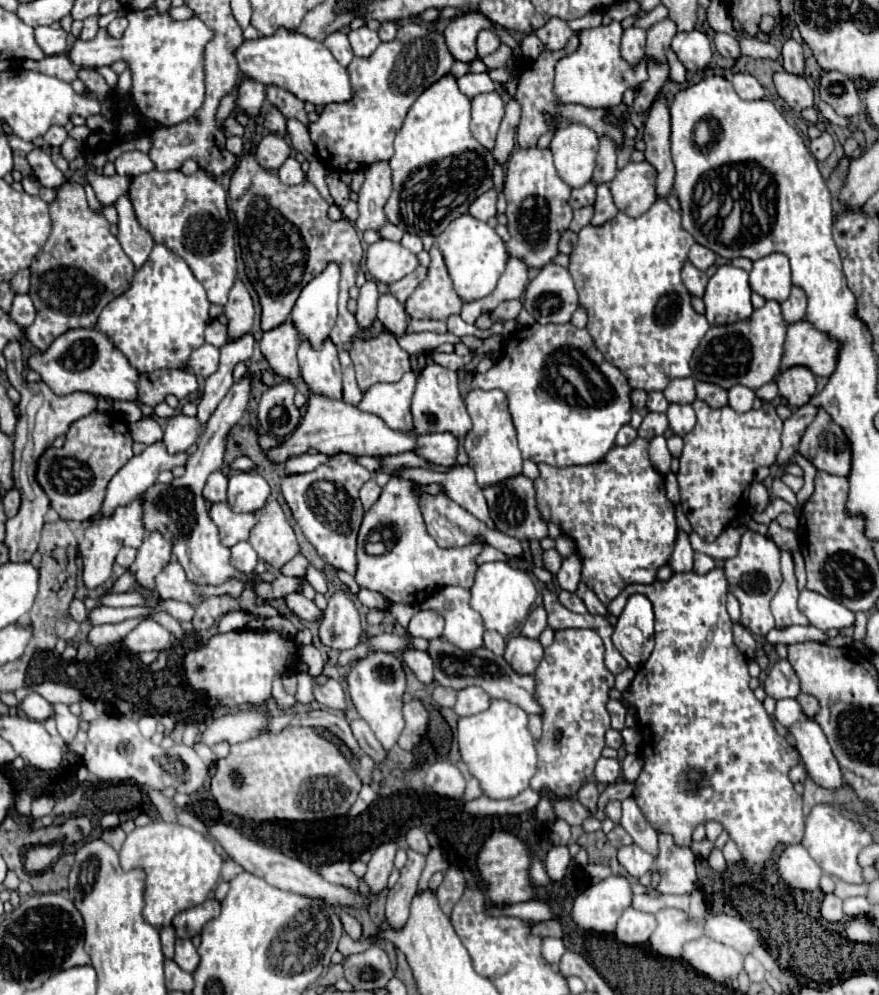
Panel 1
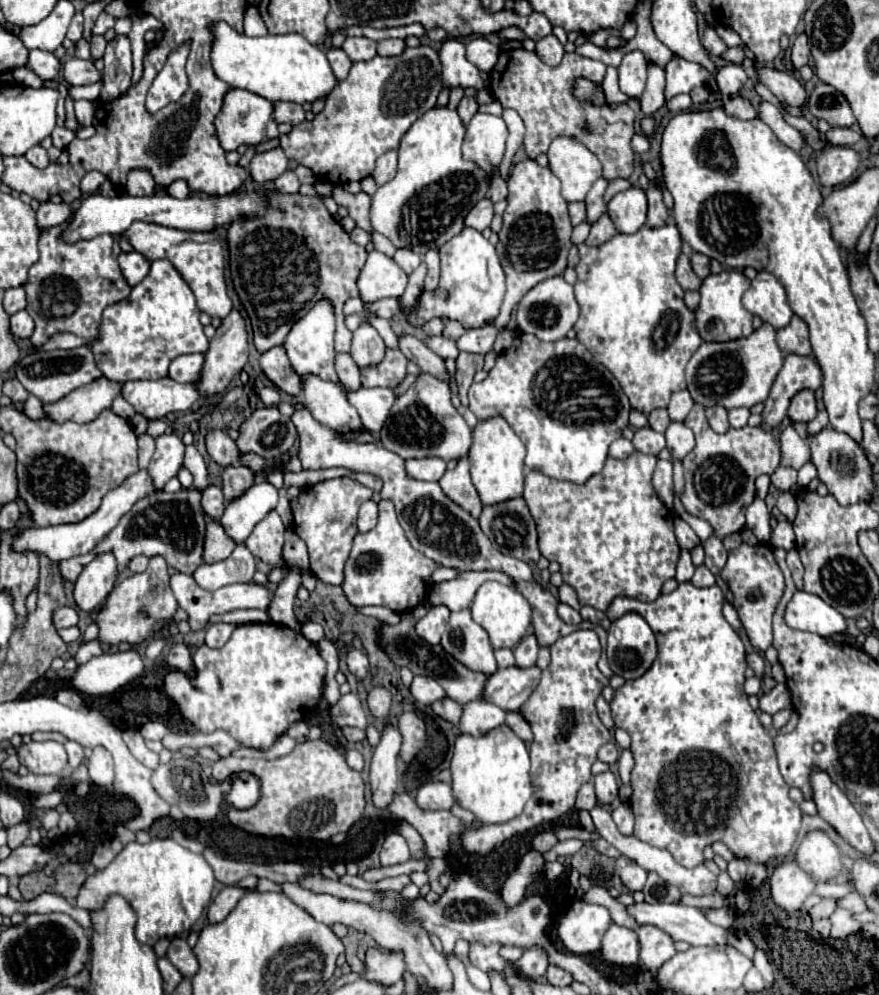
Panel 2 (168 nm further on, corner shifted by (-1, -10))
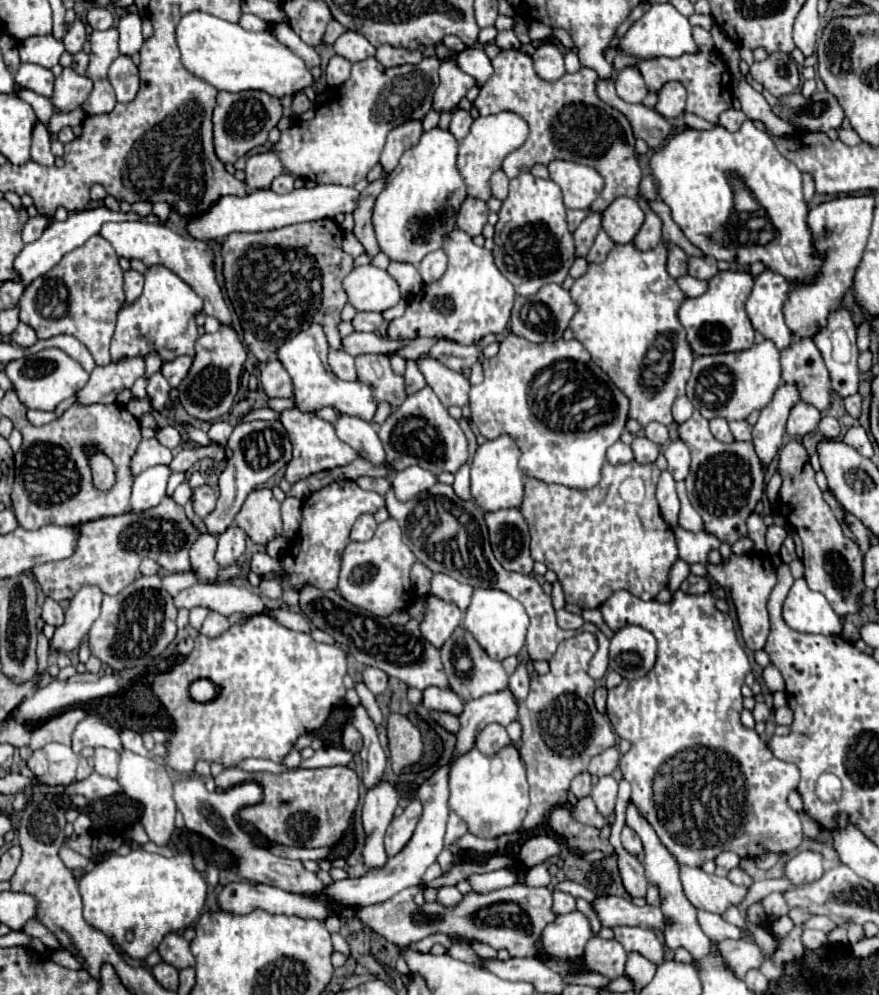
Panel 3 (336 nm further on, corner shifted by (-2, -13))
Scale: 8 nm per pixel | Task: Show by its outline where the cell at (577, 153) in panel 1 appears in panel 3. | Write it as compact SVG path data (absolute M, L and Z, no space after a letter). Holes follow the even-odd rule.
M550 161L550 179L560 185L564 205L570 209L588 209L604 187L602 175L588 165L574 161Z

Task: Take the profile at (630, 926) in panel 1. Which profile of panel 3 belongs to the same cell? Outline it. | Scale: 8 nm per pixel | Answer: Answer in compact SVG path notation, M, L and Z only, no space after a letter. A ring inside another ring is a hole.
M598 935L588 941L584 951L584 967L588 971L602 973L610 979L624 975L626 961L628 961L628 953L618 941L602 939Z

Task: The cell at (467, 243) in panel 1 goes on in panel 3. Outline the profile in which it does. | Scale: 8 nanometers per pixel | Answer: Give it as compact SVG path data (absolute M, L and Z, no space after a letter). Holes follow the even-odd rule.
M462 229L446 235L444 253L448 255L446 273L442 279L424 285L418 297L410 301L406 313L390 321L388 337L442 337L470 345L488 333L498 335L506 329L514 303L514 287L494 265L492 253L478 247Z

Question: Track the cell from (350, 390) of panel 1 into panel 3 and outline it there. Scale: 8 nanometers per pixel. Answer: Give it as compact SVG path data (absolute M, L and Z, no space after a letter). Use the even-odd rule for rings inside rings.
M330 351L328 363L336 377L342 381L356 381L356 367L354 367L354 357L348 355L346 351Z

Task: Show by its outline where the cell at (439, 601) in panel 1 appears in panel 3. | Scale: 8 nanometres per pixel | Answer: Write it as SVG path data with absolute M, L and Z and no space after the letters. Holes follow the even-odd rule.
M458 627L454 629L454 633L450 635L450 639L442 645L442 663L444 663L444 669L448 673L448 679L450 679L450 685L454 689L454 693L458 693L464 701L468 699L476 699L480 695L486 695L486 693L496 693L496 691L502 691L508 687L508 675L502 667L500 661L494 661L488 657L488 653L478 645L478 641L474 641L474 635L468 633L464 627ZM460 647L466 651L466 655L472 659L472 669L468 673L464 673L462 677L456 673L456 657L460 657Z

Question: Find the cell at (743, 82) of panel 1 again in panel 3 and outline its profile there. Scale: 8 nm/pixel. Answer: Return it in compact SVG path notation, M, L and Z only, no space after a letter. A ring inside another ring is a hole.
M734 107L726 109L726 111L720 115L720 125L722 125L722 127L726 127L728 131L736 131L744 121L746 121L744 111L734 109Z

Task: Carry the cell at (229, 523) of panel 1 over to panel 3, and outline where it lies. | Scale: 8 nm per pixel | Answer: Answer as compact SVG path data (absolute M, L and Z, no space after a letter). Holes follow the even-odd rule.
M202 533L198 541L190 549L190 561L192 569L204 579L204 581L214 581L218 575L218 563L214 561L218 537L212 533Z

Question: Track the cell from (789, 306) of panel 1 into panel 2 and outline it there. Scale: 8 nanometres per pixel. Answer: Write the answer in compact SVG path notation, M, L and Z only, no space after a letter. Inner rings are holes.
M793 316L789 326L785 326L783 330L777 332L777 346L785 354L809 356L811 354L811 344L809 344L807 324L799 316Z

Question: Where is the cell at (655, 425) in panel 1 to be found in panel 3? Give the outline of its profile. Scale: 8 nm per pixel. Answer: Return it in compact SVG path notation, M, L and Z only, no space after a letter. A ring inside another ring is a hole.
M636 435L632 441L632 451L634 451L634 459L638 463L654 463L660 453L660 447L654 445L654 441L650 441L648 437Z

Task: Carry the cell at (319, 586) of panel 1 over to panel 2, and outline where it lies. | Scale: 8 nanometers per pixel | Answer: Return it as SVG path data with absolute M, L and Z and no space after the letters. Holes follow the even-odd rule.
M287 528L285 532L285 544L283 544L283 558L287 562L287 566L291 566L293 570L305 572L309 568L309 558L307 558L307 550L305 544L301 542L301 538Z

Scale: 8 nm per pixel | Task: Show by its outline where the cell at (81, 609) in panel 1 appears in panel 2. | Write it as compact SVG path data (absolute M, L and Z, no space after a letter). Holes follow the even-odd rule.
M61 606L53 612L53 624L55 628L69 628L69 626L75 626L79 622L79 616L73 608L67 608L67 606Z

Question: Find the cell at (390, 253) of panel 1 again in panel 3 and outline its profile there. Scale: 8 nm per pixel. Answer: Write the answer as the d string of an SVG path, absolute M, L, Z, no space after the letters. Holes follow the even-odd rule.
M374 265L356 267L344 279L348 301L358 311L386 311L400 301L400 289L386 269Z

